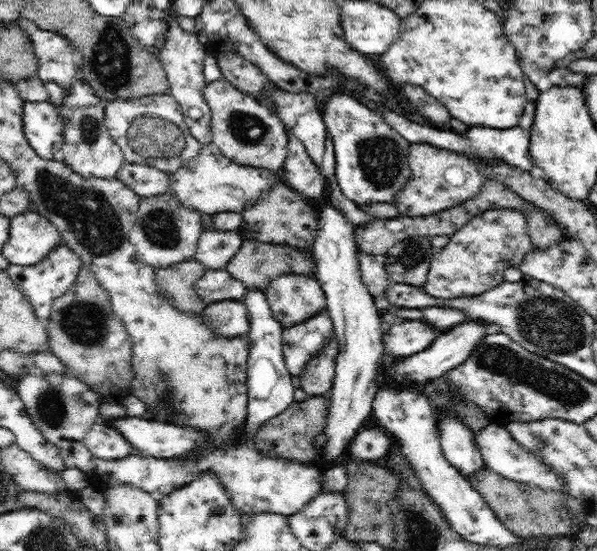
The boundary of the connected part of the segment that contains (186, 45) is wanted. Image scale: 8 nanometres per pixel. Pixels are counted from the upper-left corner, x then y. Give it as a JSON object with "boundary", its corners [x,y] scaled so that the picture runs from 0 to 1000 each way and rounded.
{"boundary":[[[290,34],[280,47],[275,80],[263,98],[263,105],[276,125],[278,142],[283,145],[283,172],[302,187],[312,229],[320,245],[340,263],[355,260],[357,252],[353,200],[340,172],[347,151],[340,132],[342,100],[345,98],[352,98],[348,83],[335,78],[328,62],[312,58],[295,34]]]}

